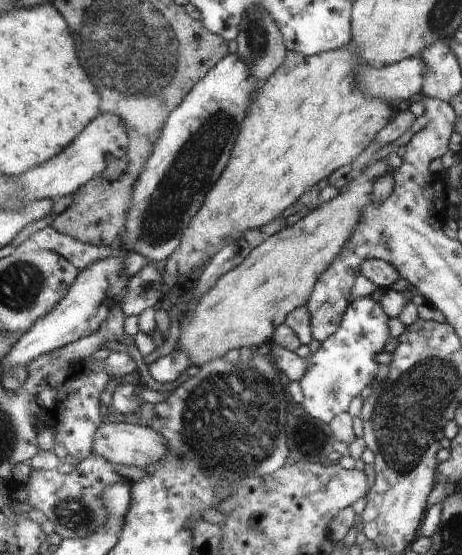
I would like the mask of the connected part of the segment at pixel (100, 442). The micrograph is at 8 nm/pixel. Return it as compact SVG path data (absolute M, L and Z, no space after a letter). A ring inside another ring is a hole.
M109 423L95 439L95 452L120 465L147 468L165 457L167 445L162 435L147 426Z

